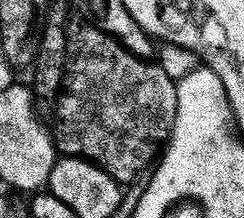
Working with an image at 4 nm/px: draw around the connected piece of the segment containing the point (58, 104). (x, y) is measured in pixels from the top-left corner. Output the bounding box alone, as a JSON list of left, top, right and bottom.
[50,19,178,186]

